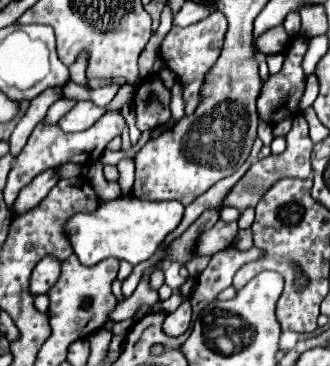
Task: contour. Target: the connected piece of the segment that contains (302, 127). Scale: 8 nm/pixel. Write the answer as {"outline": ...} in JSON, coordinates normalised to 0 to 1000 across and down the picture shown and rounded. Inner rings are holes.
{"outline":[[[903,311],[891,322],[891,339],[885,339],[885,355],[879,355],[879,377],[873,377],[873,399],[855,421],[830,426],[806,426],[794,437],[782,437],[776,448],[758,454],[758,464],[745,470],[745,481],[703,514],[697,536],[685,541],[685,557],[679,563],[709,563],[721,568],[727,579],[745,574],[745,568],[770,568],[782,557],[782,546],[800,536],[806,514],[818,514],[818,503],[830,503],[836,492],[848,486],[873,486],[873,481],[891,481],[891,486],[933,486],[939,470],[945,470],[945,448],[939,448],[939,421],[945,421],[945,383],[933,372],[933,339],[921,328],[915,311]]]}

